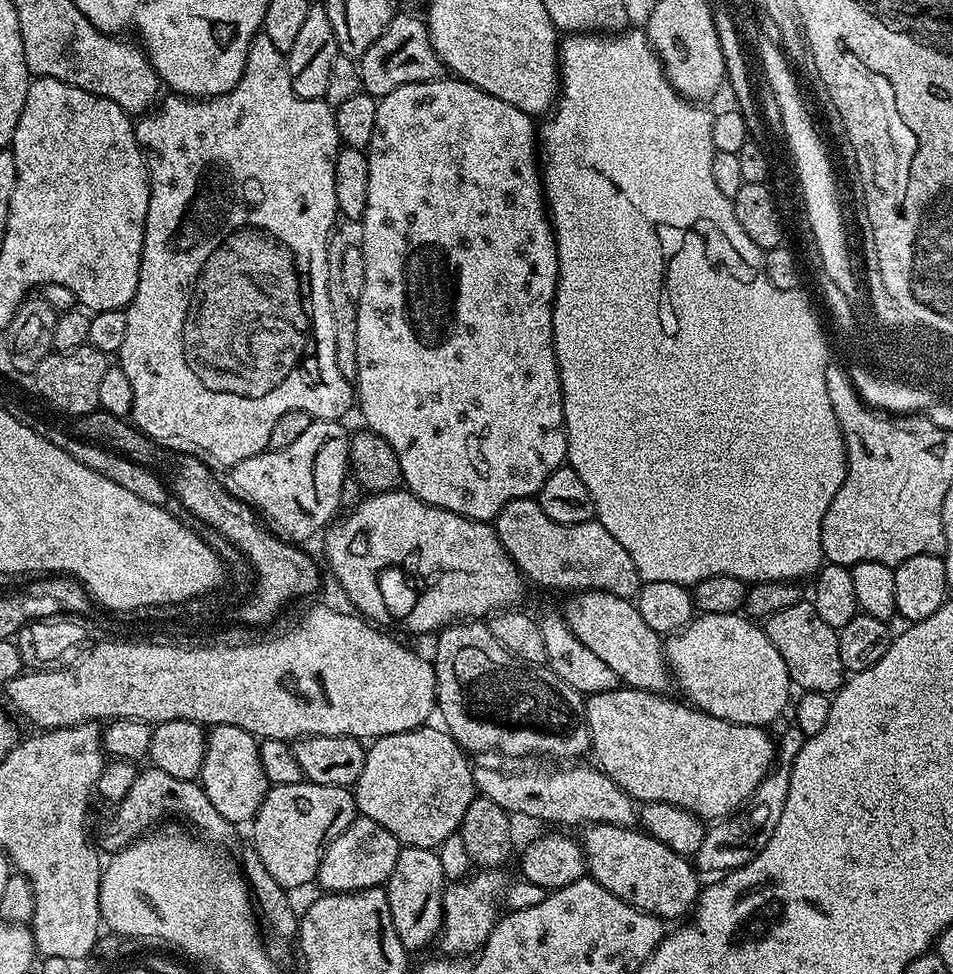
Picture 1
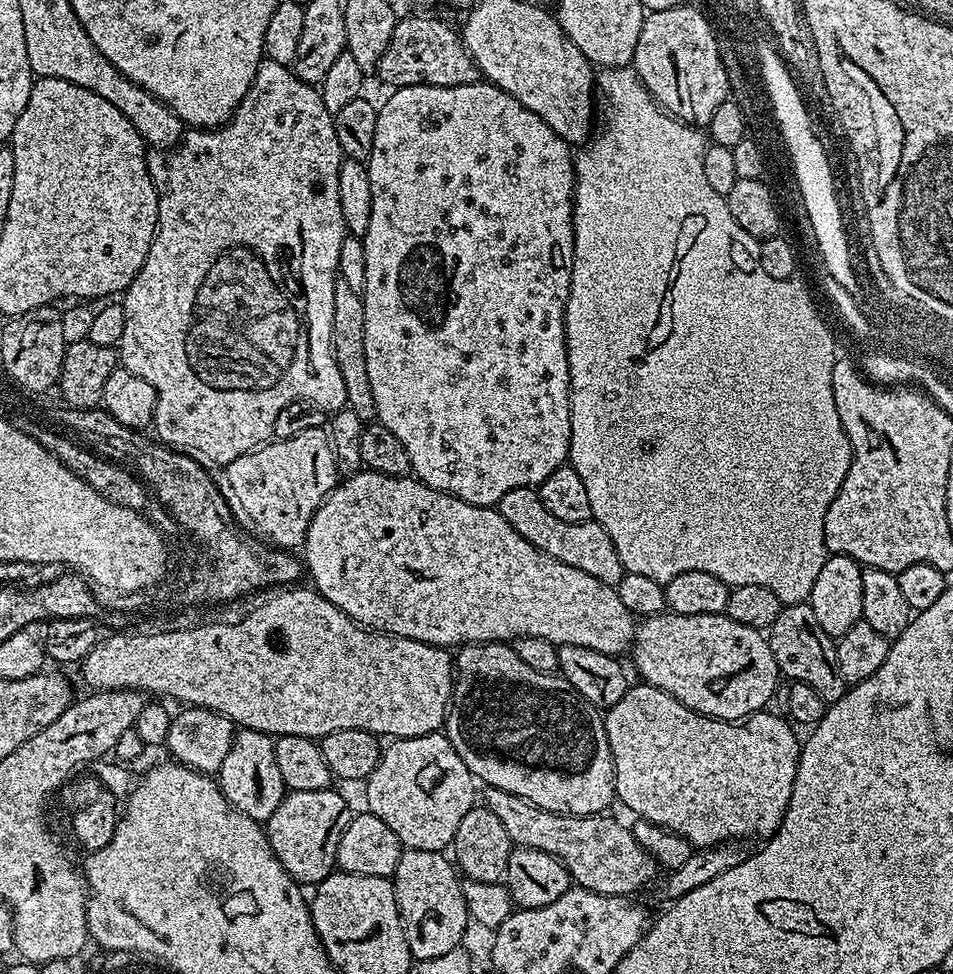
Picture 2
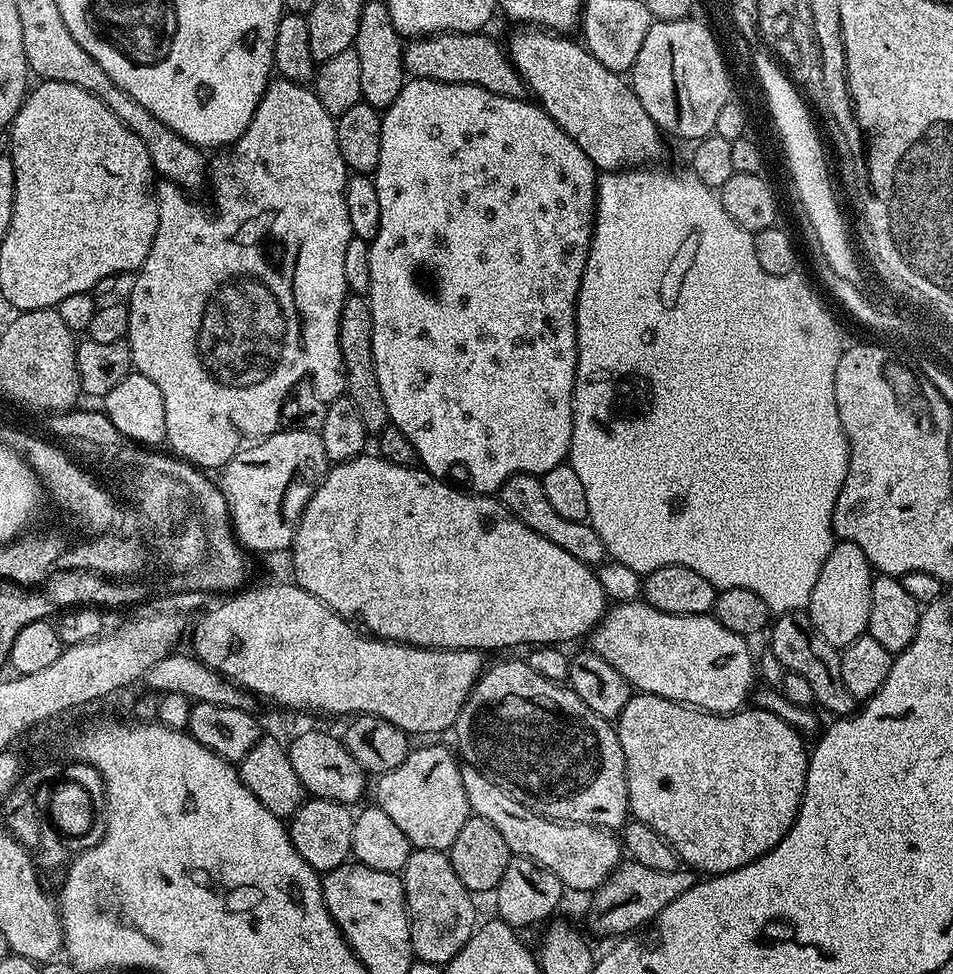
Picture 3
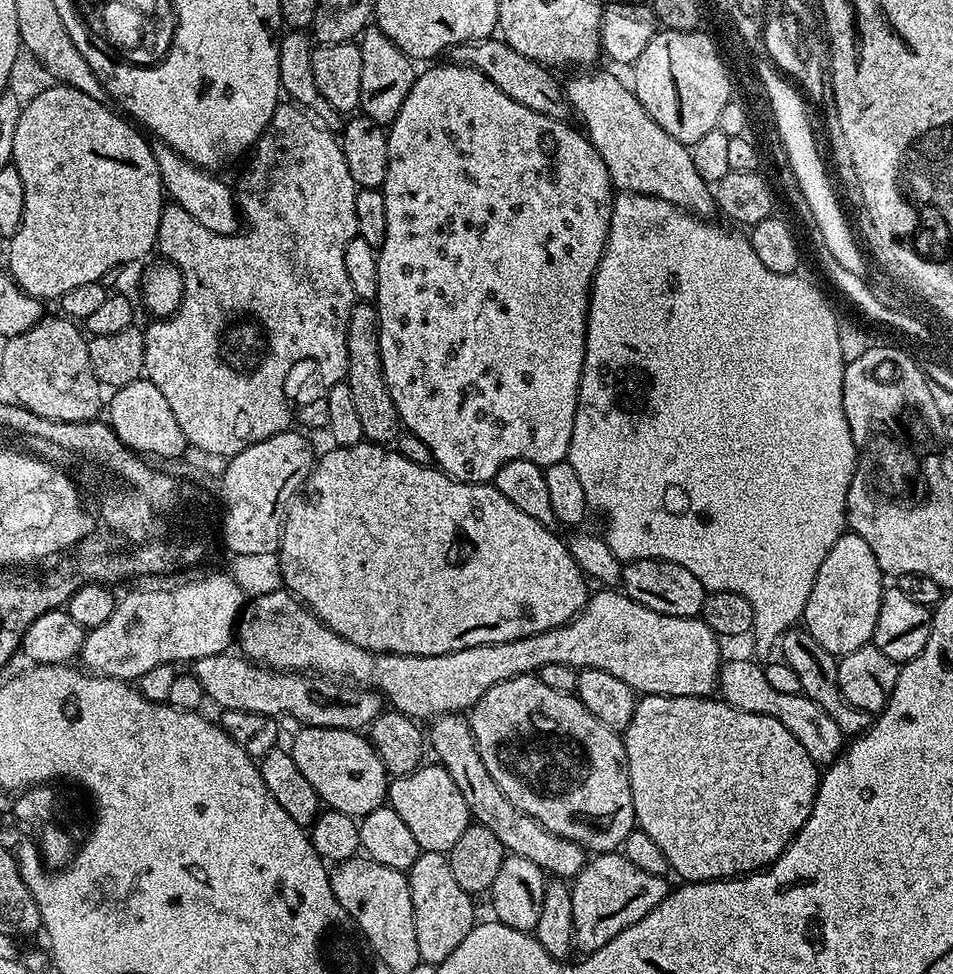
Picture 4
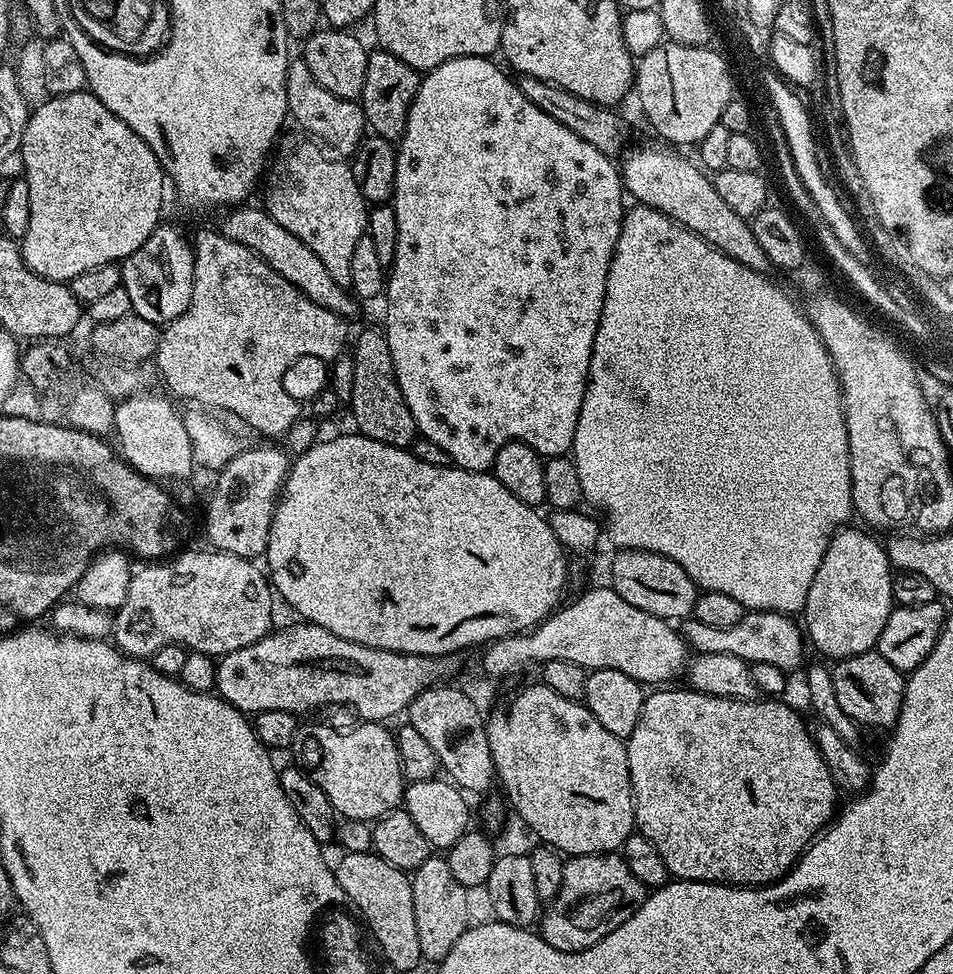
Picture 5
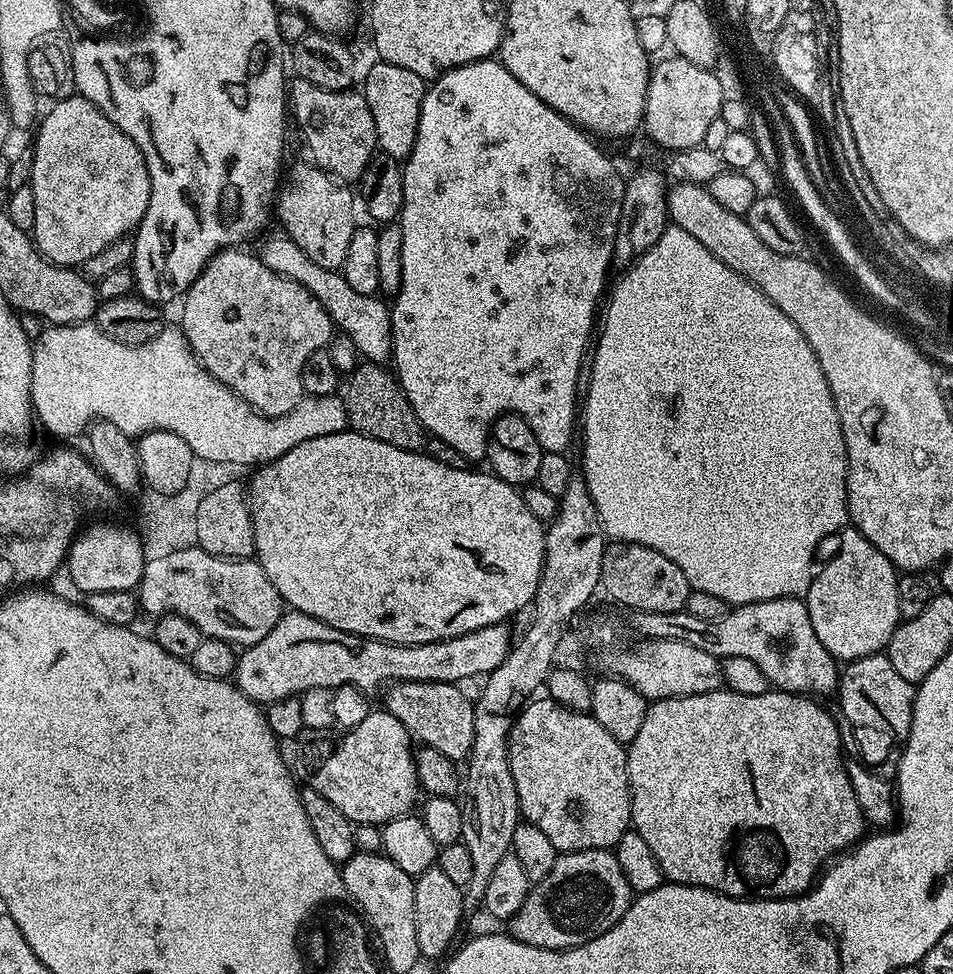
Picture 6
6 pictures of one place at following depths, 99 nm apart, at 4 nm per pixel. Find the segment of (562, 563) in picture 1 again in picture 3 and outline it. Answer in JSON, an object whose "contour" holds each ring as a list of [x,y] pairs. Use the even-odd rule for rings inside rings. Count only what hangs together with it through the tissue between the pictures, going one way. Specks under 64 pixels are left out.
{"contour":[[[525,472],[512,476],[500,487],[498,499],[501,504],[506,506],[506,510],[510,510],[510,514],[514,514],[514,518],[518,518],[526,526],[530,526],[530,530],[534,530],[542,538],[554,542],[554,546],[562,546],[562,550],[566,550],[566,554],[574,554],[574,558],[578,558],[583,564],[589,566],[599,566],[605,563],[606,553],[602,538],[598,538],[598,534],[593,530],[591,524],[570,522],[566,518],[562,518],[562,514],[556,513],[550,507],[549,500],[546,499],[540,477],[531,476]]]}

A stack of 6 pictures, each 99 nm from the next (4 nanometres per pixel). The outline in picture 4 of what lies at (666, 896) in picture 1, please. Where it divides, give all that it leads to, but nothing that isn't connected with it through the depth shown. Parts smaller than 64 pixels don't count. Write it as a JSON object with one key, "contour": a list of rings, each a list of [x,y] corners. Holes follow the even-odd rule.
{"contour":[[[447,712],[444,716],[435,717],[431,721],[430,727],[427,729],[426,736],[430,741],[431,751],[432,748],[436,751],[435,759],[448,771],[450,778],[454,778],[454,786],[458,786],[458,790],[462,790],[462,798],[466,798],[469,817],[475,823],[490,829],[494,838],[498,838],[498,842],[502,842],[505,853],[530,858],[530,862],[534,862],[534,866],[538,866],[552,878],[574,878],[584,869],[586,850],[581,844],[555,836],[550,830],[546,830],[546,826],[542,826],[542,822],[538,822],[534,818],[530,818],[530,814],[518,810],[514,806],[514,802],[510,802],[510,798],[506,798],[506,794],[502,794],[502,790],[498,790],[498,782],[494,782],[494,778],[490,778],[490,770],[486,770],[486,766],[482,766],[482,758],[478,754],[478,746],[474,742],[472,728],[463,715]]]}

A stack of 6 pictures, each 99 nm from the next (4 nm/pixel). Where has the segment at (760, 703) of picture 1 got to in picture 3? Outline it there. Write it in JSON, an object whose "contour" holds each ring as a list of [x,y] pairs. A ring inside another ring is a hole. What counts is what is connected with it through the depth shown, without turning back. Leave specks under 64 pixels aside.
{"contour":[[[643,599],[625,604],[613,603],[599,624],[592,629],[591,640],[591,651],[598,658],[606,658],[606,662],[610,662],[610,666],[614,666],[614,670],[618,670],[618,674],[622,674],[622,678],[626,678],[626,682],[637,693],[677,700],[679,704],[690,704],[694,708],[701,708],[703,712],[727,714],[741,711],[749,703],[757,683],[756,660],[748,645],[751,643],[745,637],[734,634],[734,630],[726,630],[726,626],[722,626],[722,622],[718,622],[711,614],[666,614],[644,603]]]}

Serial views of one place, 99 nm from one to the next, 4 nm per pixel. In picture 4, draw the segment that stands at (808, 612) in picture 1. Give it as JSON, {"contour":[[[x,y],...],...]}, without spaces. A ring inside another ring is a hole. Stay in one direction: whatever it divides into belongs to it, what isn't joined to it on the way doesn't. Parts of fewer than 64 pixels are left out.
{"contour":[[[800,626],[789,628],[780,637],[778,648],[779,651],[784,651],[782,653],[784,663],[790,666],[790,670],[794,670],[794,674],[798,674],[801,692],[814,702],[818,702],[818,706],[822,706],[822,710],[826,710],[826,714],[834,718],[838,730],[842,730],[845,737],[855,738],[872,727],[873,713],[858,710],[858,706],[846,702],[846,694],[842,694],[842,686],[838,686],[837,657],[832,656],[830,650],[825,650],[809,632],[805,632]]]}

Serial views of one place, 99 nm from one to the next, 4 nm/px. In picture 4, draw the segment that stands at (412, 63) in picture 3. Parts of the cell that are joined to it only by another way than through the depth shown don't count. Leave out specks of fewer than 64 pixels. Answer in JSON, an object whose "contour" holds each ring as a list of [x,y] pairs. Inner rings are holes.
{"contour":[[[502,38],[456,44],[450,50],[450,58],[453,63],[464,64],[486,74],[504,94],[513,98],[514,102],[529,106],[535,113],[546,114],[547,117],[563,121],[567,121],[571,115],[567,95],[561,84],[559,86],[554,80],[554,74],[545,65],[538,64],[514,50]]]}

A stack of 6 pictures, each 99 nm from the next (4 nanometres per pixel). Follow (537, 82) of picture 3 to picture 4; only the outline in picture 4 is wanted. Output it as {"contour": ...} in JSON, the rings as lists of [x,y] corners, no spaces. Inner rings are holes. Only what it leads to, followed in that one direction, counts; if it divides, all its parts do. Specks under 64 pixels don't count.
{"contour":[[[584,70],[576,74],[576,77],[566,84],[566,95],[575,118],[577,116],[580,119],[579,127],[586,133],[594,150],[598,150],[602,162],[606,162],[606,170],[612,179],[613,189],[621,193],[633,192],[653,196],[665,200],[668,205],[678,206],[683,212],[691,212],[694,216],[711,217],[711,212],[717,211],[714,192],[694,167],[694,158],[689,145],[678,142],[670,134],[666,134],[666,130],[662,130],[662,126],[658,126],[658,122],[650,118],[650,114],[636,97],[635,91],[627,83],[624,85],[614,73],[592,71],[596,70]]]}

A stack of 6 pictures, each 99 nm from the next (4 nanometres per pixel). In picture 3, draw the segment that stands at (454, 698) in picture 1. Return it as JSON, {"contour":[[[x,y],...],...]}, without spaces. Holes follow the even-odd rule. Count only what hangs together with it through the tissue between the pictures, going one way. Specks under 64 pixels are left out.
{"contour":[[[523,659],[500,660],[497,664],[489,663],[485,667],[481,676],[477,678],[475,686],[468,692],[466,702],[462,706],[454,725],[455,732],[456,744],[454,743],[454,748],[459,759],[465,765],[474,765],[479,772],[486,774],[486,778],[490,778],[490,782],[494,782],[502,791],[510,794],[510,798],[522,802],[522,806],[534,810],[539,816],[545,816],[551,820],[562,820],[565,824],[593,824],[595,828],[607,828],[609,830],[623,829],[629,819],[626,762],[622,754],[622,746],[616,737],[615,727],[598,714],[594,714],[594,710],[590,710],[590,706],[586,706],[586,702],[582,702],[582,698],[578,698],[578,694],[571,688],[561,686],[559,683],[552,683],[539,676]]]}

